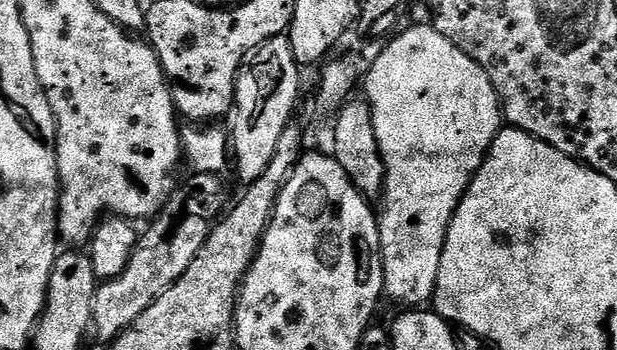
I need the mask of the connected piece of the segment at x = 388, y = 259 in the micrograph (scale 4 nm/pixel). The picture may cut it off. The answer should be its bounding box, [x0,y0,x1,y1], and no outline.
[365,25,504,309]

